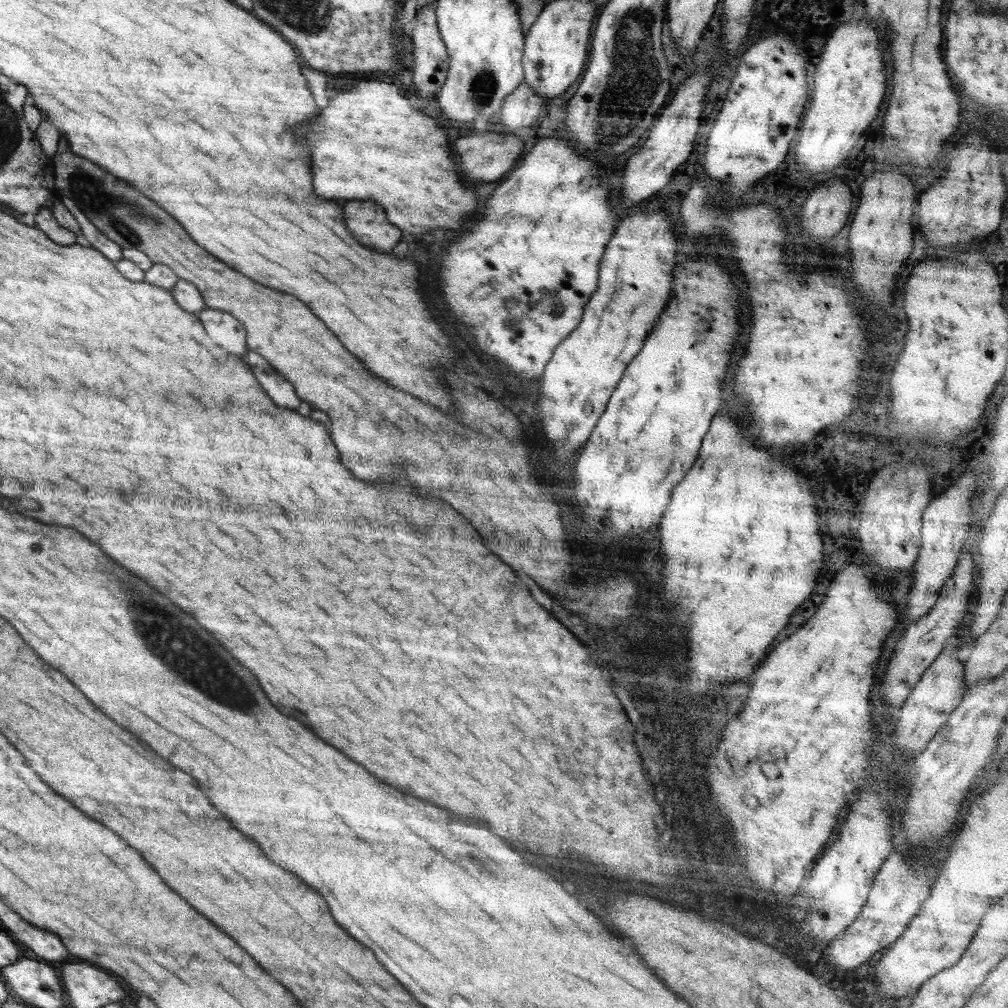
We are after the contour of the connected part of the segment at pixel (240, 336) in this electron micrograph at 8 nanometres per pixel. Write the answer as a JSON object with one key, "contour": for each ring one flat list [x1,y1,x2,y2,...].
{"contour":[[205,308,198,312,208,336,224,350,234,354,246,354,246,332,243,324,226,311]]}

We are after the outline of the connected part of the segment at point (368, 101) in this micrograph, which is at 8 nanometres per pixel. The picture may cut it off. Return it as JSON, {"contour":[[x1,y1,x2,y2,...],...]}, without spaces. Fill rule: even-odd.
{"contour":[[364,80,364,82,358,82,352,88,344,90,342,94,332,96,330,102,328,102,328,106,316,116,316,120,312,120,308,124,298,124,296,126,296,138,300,138,300,142,306,144,308,156,312,158,310,164,312,164,312,186,314,186,314,192,318,196,322,196,322,198,362,198,362,200,374,200,380,206,384,206,390,224,394,224,394,226,398,226,402,230,408,230,412,234,422,234,422,232,436,230,436,228,458,230,458,226,462,226,468,218,472,218,474,210,478,208,476,194,474,194,474,190,466,188,464,182,460,180,460,176,456,174,456,166,454,166,454,162,450,162,452,160,452,154,450,154,450,148,448,148,446,134,434,124,432,118,424,116,422,112,414,112,410,108,410,102,402,94,398,94,398,88,396,86,398,84,380,82,380,80]]}

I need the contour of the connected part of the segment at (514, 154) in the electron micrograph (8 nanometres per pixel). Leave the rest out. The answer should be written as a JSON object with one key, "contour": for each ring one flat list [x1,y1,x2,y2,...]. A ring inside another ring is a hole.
{"contour":[[496,127,489,129,490,132,475,132,472,136,460,138,456,140,454,152,458,154,458,164,460,164,460,172,464,174,464,180,468,184,482,184,482,182,494,182,500,176,503,176,512,170,514,162,520,158,522,154,522,142,512,136,512,133,502,131,502,134,496,134],[508,134,508,136,504,136]]}

